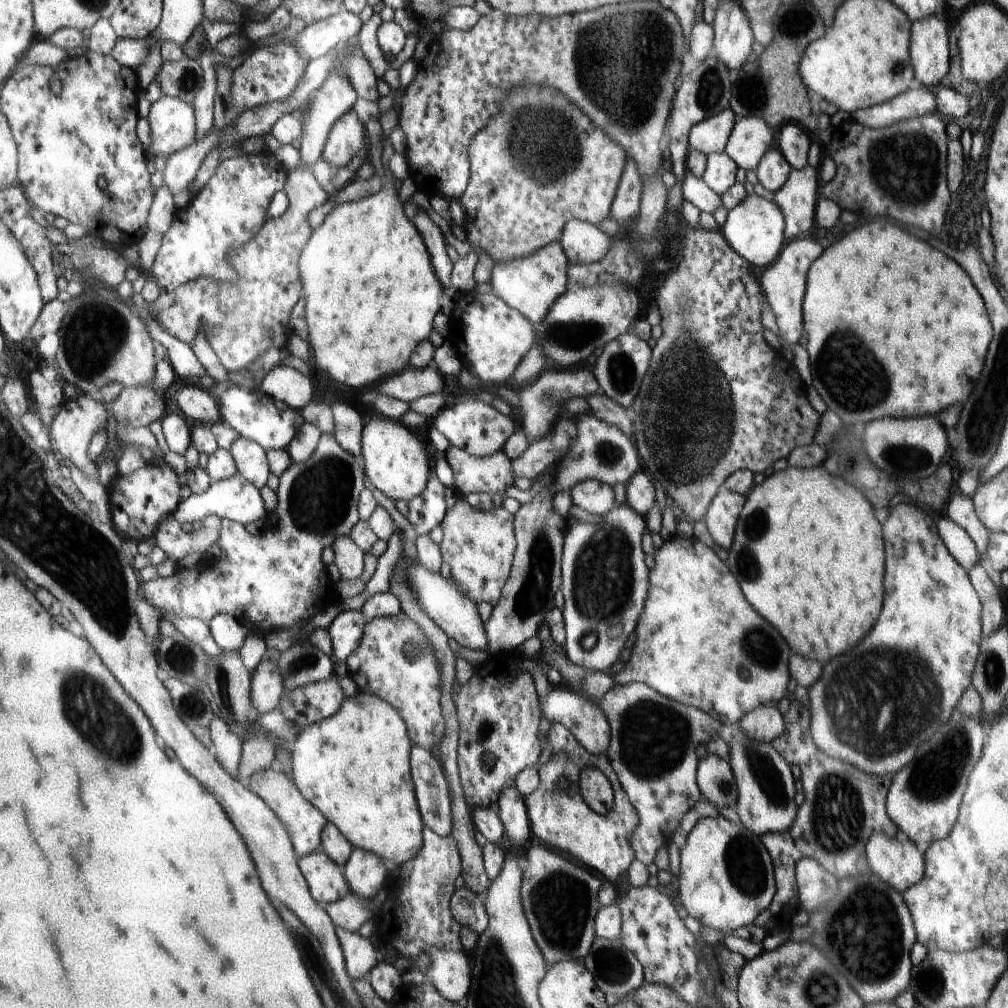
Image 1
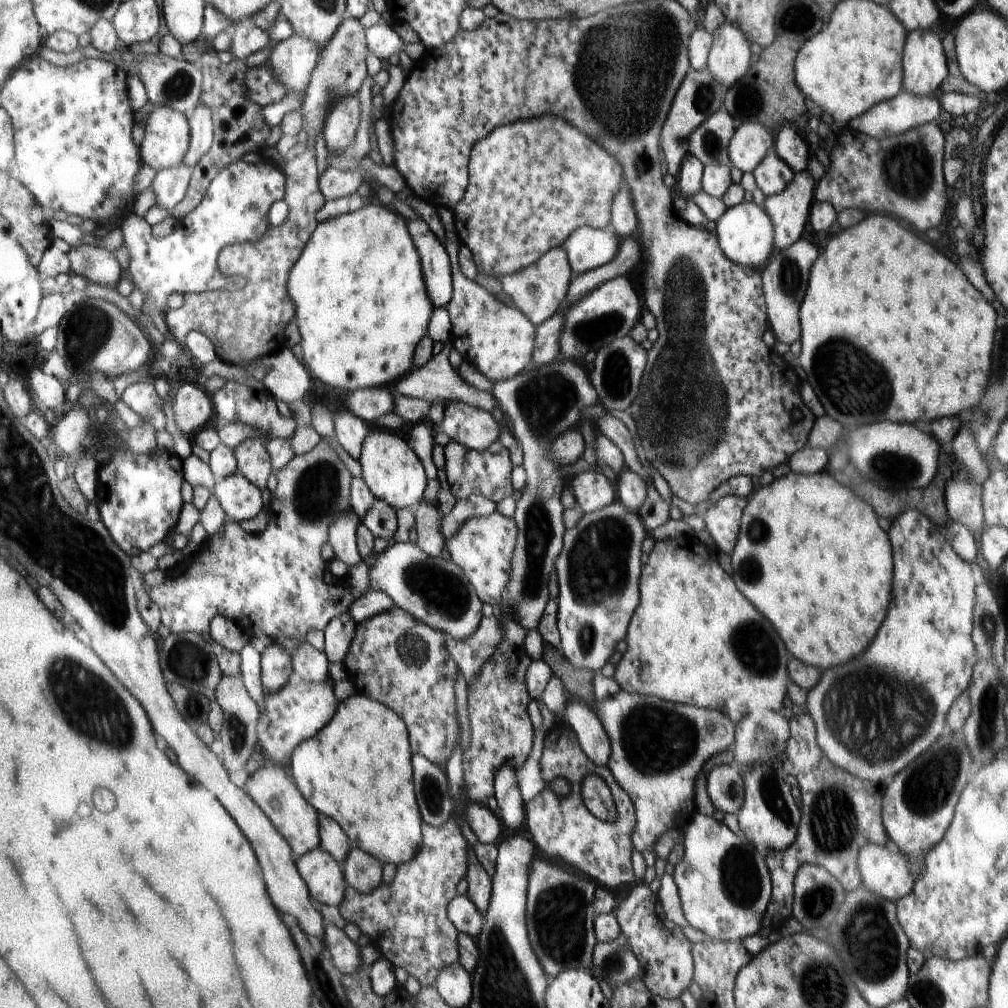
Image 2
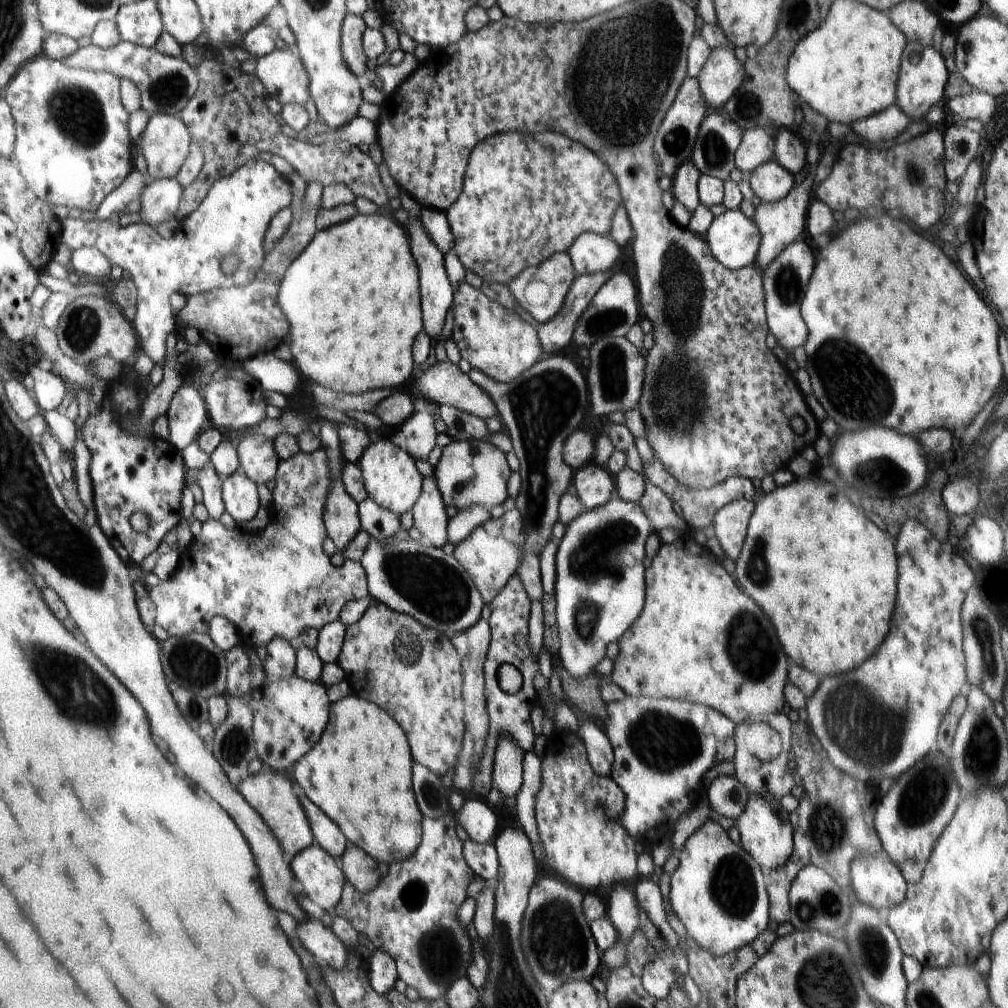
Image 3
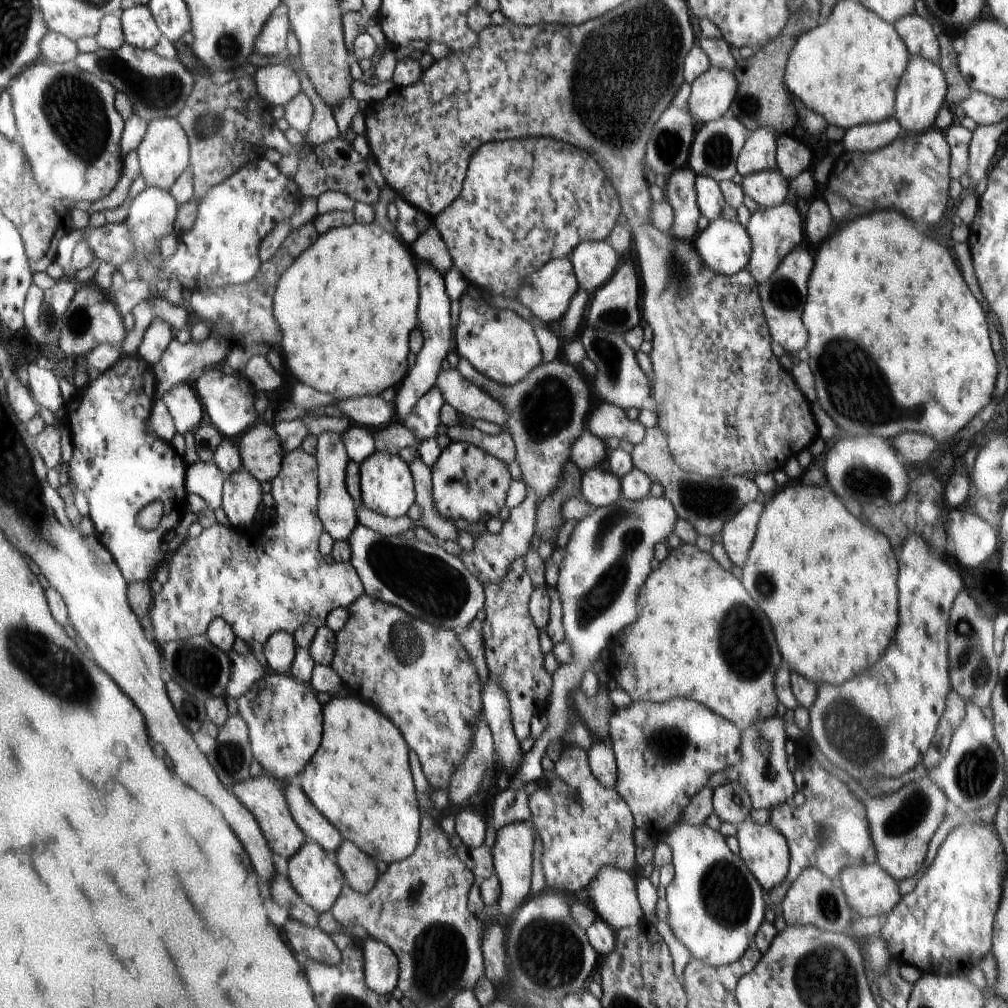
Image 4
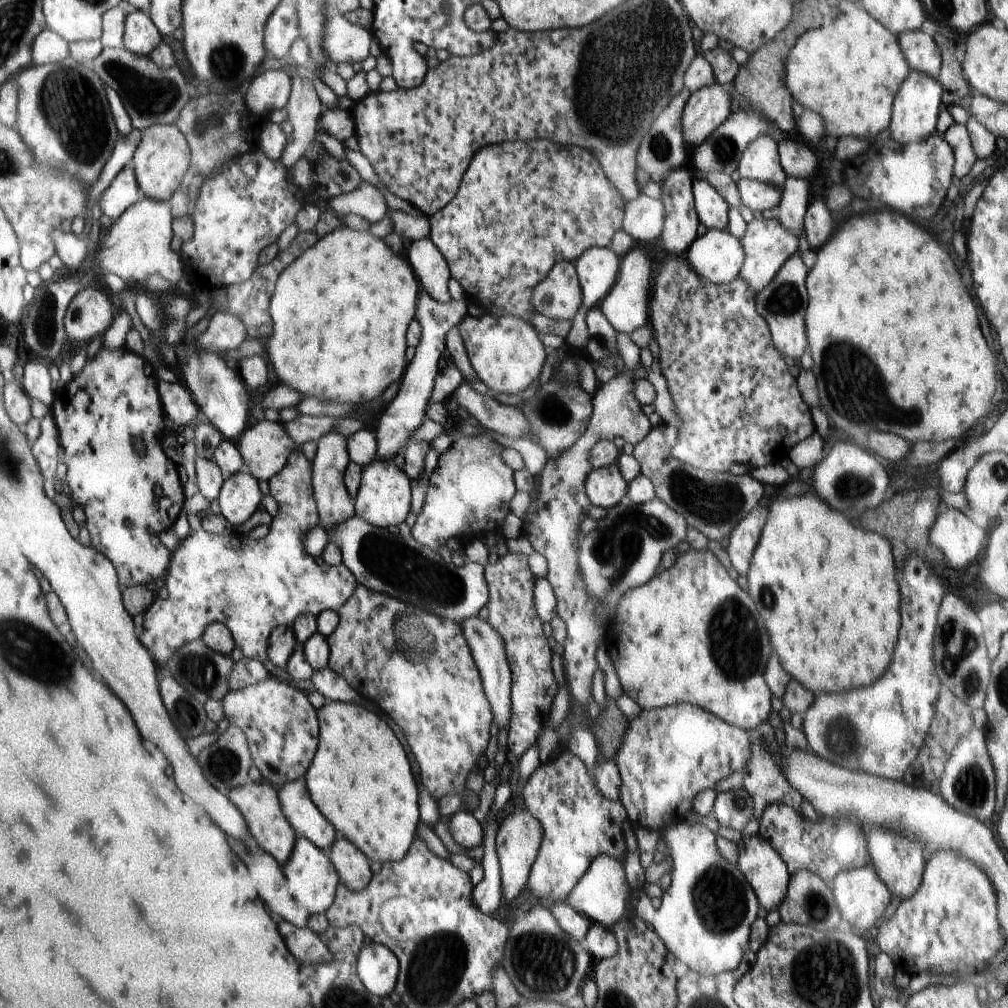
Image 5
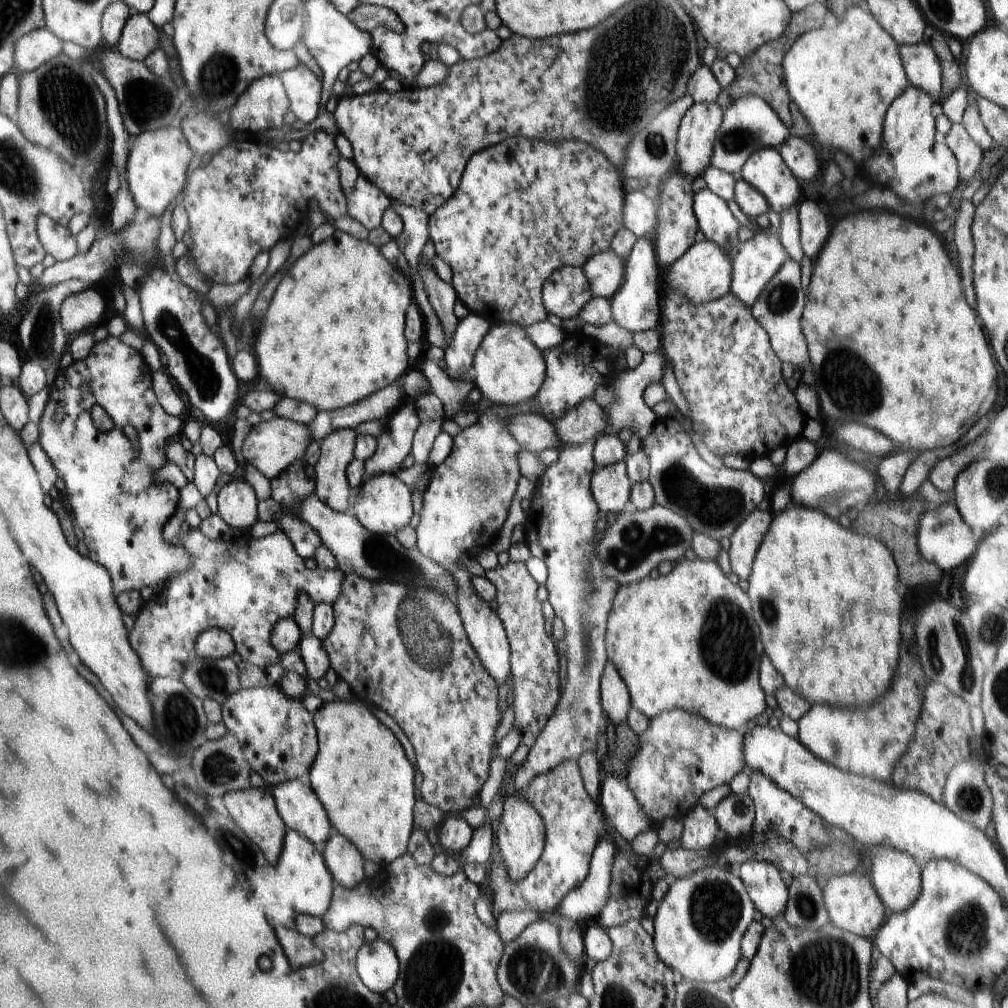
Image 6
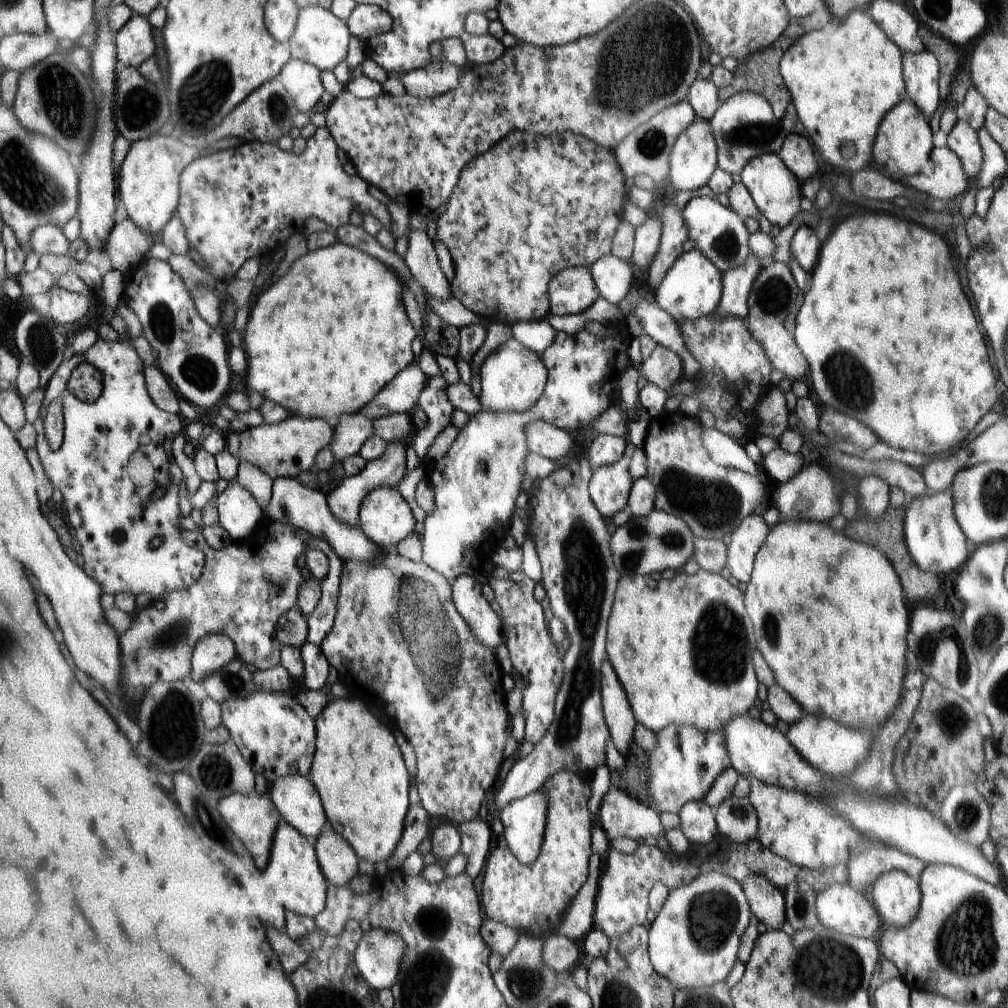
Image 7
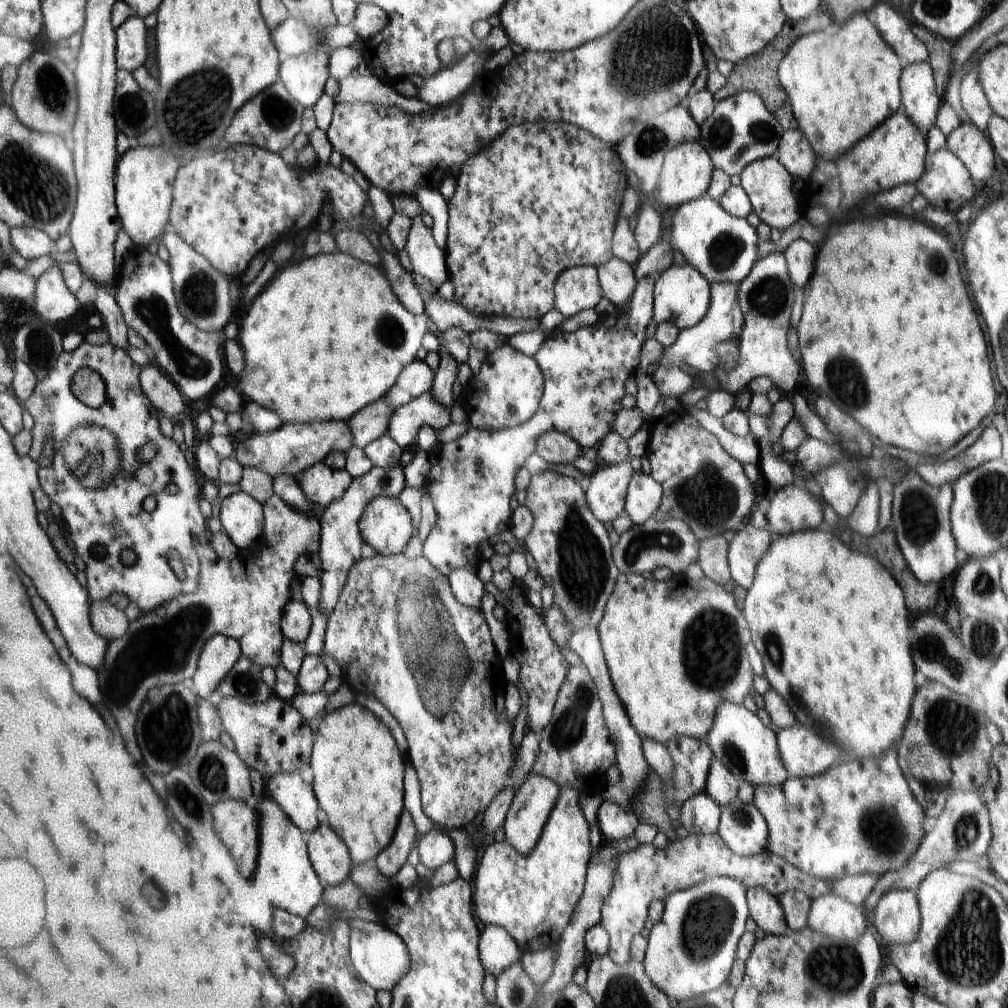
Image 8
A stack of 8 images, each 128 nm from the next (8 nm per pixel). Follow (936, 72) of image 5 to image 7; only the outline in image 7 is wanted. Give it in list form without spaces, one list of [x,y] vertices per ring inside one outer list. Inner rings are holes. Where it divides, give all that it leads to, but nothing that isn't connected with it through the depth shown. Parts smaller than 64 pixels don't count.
[[[930,51],[904,53],[905,89],[908,98],[927,119],[940,102],[941,67]]]

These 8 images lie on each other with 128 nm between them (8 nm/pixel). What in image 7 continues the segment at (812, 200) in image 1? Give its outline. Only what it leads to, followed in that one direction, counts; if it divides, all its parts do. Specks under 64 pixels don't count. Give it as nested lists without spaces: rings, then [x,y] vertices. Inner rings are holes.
[[[754,256],[737,269],[721,274],[723,287],[716,310],[719,321],[726,317],[745,319],[749,316],[749,292],[763,266],[764,263]]]

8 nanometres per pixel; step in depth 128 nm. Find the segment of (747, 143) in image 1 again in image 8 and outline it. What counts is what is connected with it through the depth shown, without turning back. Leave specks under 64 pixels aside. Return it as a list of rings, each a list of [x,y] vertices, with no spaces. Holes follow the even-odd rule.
[[[776,156],[764,157],[747,164],[739,175],[741,187],[749,196],[753,211],[761,222],[765,222],[771,229],[784,231],[800,218],[796,198],[792,196],[792,178]]]

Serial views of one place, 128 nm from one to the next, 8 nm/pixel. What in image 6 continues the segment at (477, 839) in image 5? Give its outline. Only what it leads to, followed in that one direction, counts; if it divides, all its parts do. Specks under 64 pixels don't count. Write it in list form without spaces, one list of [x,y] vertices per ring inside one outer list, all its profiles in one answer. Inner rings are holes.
[[[446,815],[438,827],[438,838],[444,851],[461,853],[473,841],[474,830],[458,815]]]

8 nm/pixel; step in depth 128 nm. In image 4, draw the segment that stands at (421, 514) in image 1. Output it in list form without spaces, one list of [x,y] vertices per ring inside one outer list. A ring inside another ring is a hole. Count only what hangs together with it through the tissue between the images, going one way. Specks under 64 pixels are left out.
[[[432,387],[418,400],[414,410],[403,424],[410,430],[413,430],[421,440],[434,437],[436,429],[441,424],[440,409],[445,403],[441,390],[438,387]]]

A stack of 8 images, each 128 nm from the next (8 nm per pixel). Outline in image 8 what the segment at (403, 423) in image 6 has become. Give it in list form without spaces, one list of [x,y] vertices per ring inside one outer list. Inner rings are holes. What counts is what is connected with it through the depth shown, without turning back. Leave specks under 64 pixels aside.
[[[373,466],[369,473],[353,478],[349,485],[350,488],[344,493],[344,496],[340,497],[340,500],[332,502],[320,513],[322,517],[322,536],[321,553],[318,556],[321,560],[319,576],[321,591],[316,610],[326,618],[329,617],[329,614],[337,605],[340,593],[349,578],[350,568],[361,559],[360,548],[364,540],[359,531],[359,518],[363,508],[374,497],[399,498],[399,494],[405,489],[403,467],[393,466],[389,469],[383,469]]]

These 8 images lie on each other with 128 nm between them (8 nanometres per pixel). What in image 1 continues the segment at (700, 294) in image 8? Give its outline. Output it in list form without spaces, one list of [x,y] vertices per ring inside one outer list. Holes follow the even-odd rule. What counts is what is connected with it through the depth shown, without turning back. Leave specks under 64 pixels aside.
[[[754,193],[747,197],[727,214],[727,219],[720,228],[720,233],[726,242],[743,259],[746,259],[753,267],[772,265],[777,260],[783,249],[785,238],[785,215],[773,200],[768,201]]]

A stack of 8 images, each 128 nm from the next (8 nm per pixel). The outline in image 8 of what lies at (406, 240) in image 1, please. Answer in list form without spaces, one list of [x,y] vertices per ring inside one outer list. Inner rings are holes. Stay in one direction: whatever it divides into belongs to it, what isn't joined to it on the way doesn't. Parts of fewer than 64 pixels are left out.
[[[340,251],[334,252],[334,254],[326,254],[326,256],[319,254],[308,257],[306,260],[298,262],[298,264],[288,266],[288,268],[281,266],[278,272],[274,274],[272,282],[266,288],[262,288],[260,296],[256,296],[254,304],[248,310],[246,318],[244,318],[237,342],[240,343],[245,351],[246,366],[245,372],[242,373],[241,381],[238,383],[238,389],[246,401],[254,401],[257,405],[275,412],[283,424],[317,423],[332,419],[348,422],[366,405],[370,405],[379,398],[386,396],[387,392],[396,384],[402,370],[416,358],[416,352],[422,346],[422,336],[426,332],[426,322],[428,322],[429,316],[426,315],[426,320],[416,320],[418,316],[402,306],[387,278],[384,278],[384,274],[376,266],[360,262],[360,259],[352,258],[352,256]]]

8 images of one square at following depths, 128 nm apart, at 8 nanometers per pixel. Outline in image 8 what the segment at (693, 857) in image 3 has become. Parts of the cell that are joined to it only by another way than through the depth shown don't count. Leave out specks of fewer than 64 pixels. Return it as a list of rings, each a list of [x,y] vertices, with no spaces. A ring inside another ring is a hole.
[[[705,791],[695,794],[681,804],[677,825],[684,826],[689,833],[716,834],[720,808],[718,803]],[[714,877],[692,888],[669,894],[664,900],[662,918],[653,924],[650,931],[648,952],[644,960],[646,974],[650,974],[650,978],[658,982],[658,988],[666,990],[675,1003],[702,997],[720,989],[732,974],[737,945],[746,930],[744,926],[748,920],[748,907],[744,884],[730,877]]]

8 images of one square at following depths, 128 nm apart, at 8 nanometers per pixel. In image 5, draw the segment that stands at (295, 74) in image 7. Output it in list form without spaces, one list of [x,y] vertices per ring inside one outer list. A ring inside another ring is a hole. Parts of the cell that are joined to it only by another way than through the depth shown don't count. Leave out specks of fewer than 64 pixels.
[[[296,75],[291,77],[291,82],[292,92],[289,94],[289,102],[285,108],[287,118],[292,124],[291,135],[294,142],[284,147],[280,158],[288,168],[292,168],[311,147],[321,114],[325,111],[314,89],[314,83],[310,79]]]

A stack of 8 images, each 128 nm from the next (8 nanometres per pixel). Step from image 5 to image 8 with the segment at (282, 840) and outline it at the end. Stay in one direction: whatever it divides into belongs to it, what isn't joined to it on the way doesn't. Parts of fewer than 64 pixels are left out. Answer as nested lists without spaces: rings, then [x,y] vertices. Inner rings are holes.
[[[234,799],[213,806],[215,829],[234,857],[242,878],[252,878],[260,854],[260,816],[254,806]]]

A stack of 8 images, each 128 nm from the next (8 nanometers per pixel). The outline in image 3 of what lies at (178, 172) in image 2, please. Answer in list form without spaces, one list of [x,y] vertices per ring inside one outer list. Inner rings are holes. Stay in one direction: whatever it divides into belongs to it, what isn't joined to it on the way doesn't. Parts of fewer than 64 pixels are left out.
[[[155,179],[140,196],[141,211],[136,218],[160,228],[164,222],[177,218],[186,189],[178,179]]]

